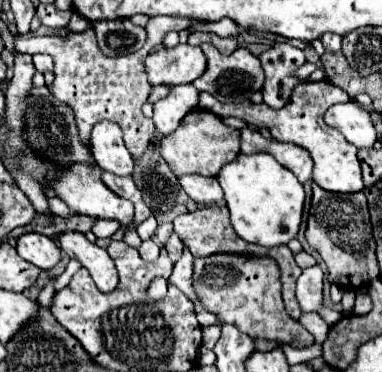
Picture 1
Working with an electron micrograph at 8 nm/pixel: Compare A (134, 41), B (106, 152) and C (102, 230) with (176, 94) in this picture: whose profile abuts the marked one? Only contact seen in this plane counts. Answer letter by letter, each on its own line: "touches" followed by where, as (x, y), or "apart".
A: apart
B: apart
C: apart

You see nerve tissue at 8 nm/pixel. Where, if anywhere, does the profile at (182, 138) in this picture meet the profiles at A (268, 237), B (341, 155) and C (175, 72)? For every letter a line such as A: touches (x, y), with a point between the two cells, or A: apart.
A: touches (227, 162)
B: touches (210, 110)
C: apart

